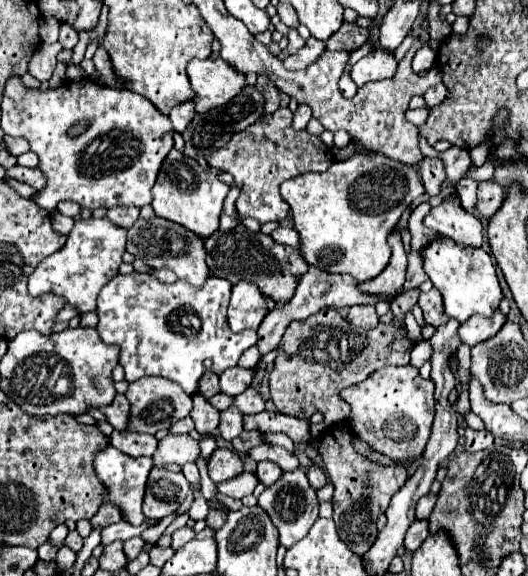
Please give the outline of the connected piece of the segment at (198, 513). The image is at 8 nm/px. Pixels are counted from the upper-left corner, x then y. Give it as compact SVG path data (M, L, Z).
M200 495L198 501L194 501L192 507L188 509L188 515L190 515L190 519L198 521L198 519L206 519L206 517L208 517L208 511L210 511L210 507L208 507L206 499Z

